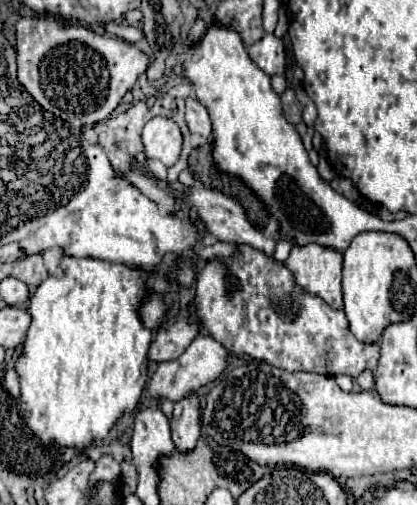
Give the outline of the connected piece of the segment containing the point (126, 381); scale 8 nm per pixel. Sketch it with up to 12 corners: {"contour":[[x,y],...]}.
{"contour":[[63,254],[29,300],[27,426],[85,448],[143,392],[157,276]]}

